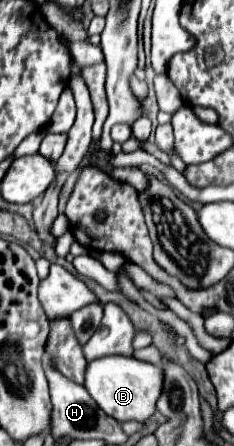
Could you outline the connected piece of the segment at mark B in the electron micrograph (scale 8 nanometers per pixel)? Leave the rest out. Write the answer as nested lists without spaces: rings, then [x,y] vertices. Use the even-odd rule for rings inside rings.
[[[106,356],[88,362],[82,386],[94,398],[94,402],[98,402],[98,406],[114,420],[146,422],[154,414],[156,400],[162,392],[162,370],[160,366],[136,360],[132,356]]]

